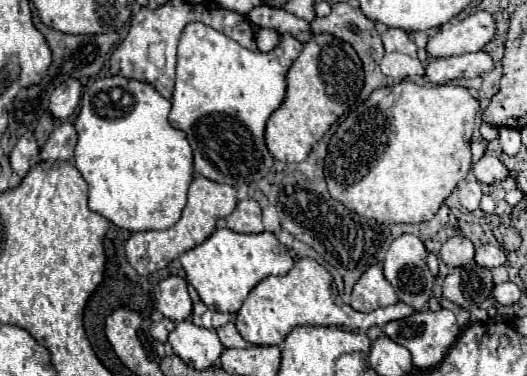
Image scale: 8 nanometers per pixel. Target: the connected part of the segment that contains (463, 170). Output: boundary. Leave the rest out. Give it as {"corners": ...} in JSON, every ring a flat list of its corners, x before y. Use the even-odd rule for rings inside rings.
{"corners":[[401,81,397,85,375,89,369,99,359,105,359,109,351,111,345,121,341,121,329,141,325,177,331,197,347,205,347,209,359,213,359,217,375,219,387,225,415,225,431,221,443,201,471,171,469,143,477,111,477,99,469,95,469,89,459,85,419,87,411,81]]}

